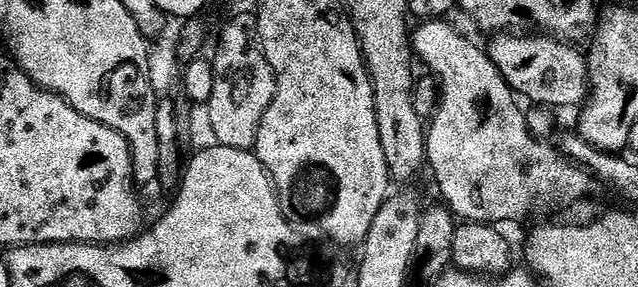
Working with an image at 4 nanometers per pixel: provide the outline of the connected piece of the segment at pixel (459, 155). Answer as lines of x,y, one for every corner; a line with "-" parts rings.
422,21
412,35
415,56
436,77
439,89
438,110
428,123
426,133
426,162
428,171
438,182
441,202
449,207
451,215
467,223
503,225
526,219
530,207
539,203
550,211
578,203
590,191
592,176
589,171
566,158
557,146
536,139
526,124
526,111
518,108
519,100
504,77
496,69
489,54
473,47
458,31
453,31
446,21

